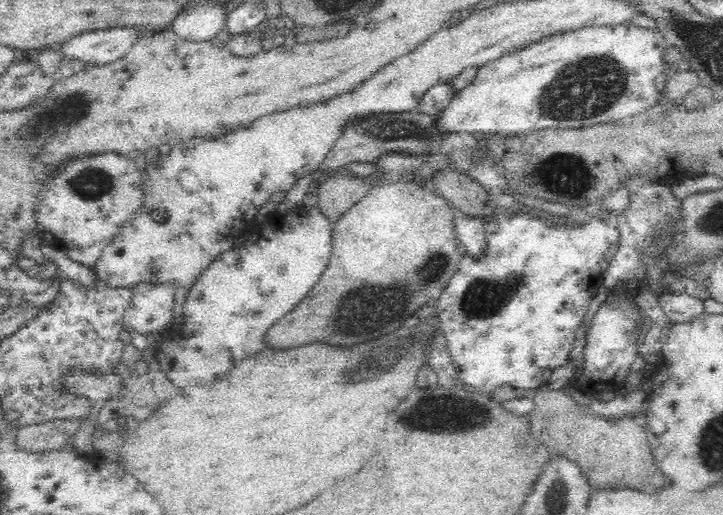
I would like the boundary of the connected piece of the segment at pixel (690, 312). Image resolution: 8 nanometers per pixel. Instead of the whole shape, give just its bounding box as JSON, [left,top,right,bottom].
[657,294,705,324]

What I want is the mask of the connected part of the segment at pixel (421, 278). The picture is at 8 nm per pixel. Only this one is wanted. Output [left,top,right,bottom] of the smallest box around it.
[264,177,463,350]

